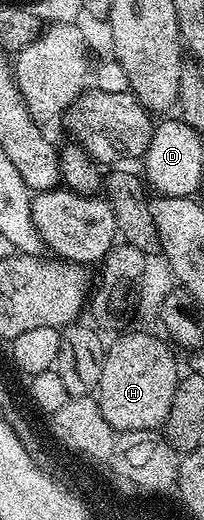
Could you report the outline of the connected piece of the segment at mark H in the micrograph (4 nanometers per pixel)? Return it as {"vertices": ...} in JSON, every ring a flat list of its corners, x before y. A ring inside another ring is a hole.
{"vertices":[[131,332,112,344,110,341,106,350,97,389,97,399,101,414,105,414,105,422,109,422,116,433,162,429,167,423,169,406,173,406,173,394,181,379,179,364,174,356,176,353,168,341,163,338,158,340,147,332]]}

